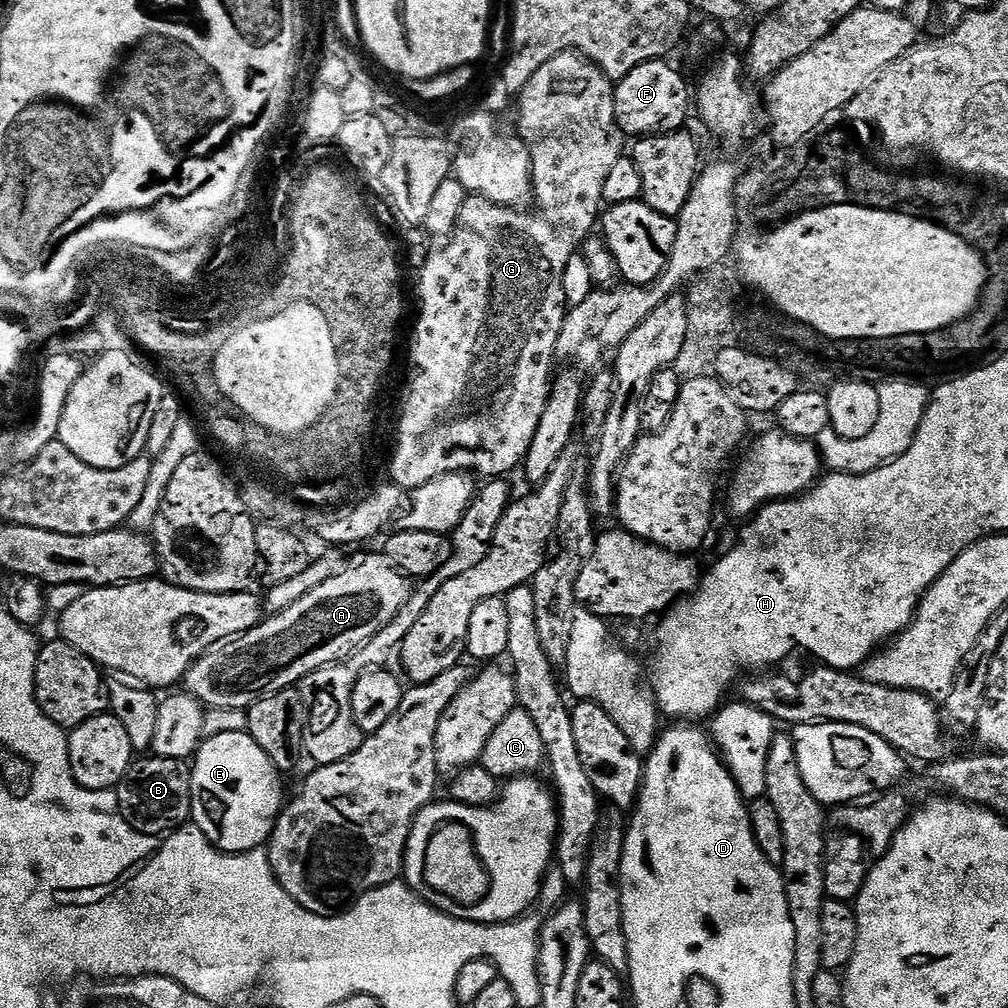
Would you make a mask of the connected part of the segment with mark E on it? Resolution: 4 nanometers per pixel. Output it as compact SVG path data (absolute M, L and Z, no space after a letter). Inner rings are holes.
M239 732L238 734L218 734L218 738L210 738L204 740L200 747L196 749L196 755L190 764L192 770L192 815L191 823L202 830L202 834L206 834L206 838L214 847L219 848L221 852L249 852L255 848L262 848L267 845L268 839L272 836L272 827L276 825L276 819L286 803L286 795L284 796L284 784L280 769L274 766L274 762L262 750L262 746L258 746L258 742L254 742L254 738L249 736L247 732Z

